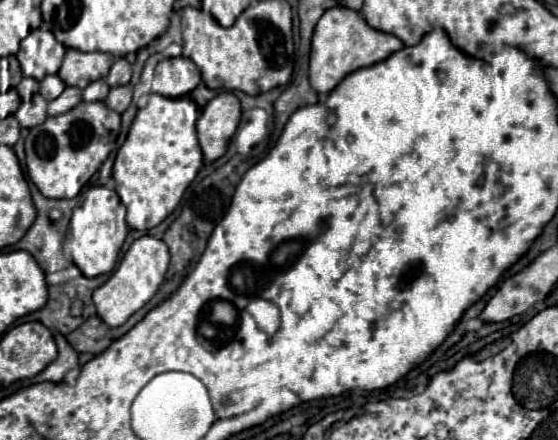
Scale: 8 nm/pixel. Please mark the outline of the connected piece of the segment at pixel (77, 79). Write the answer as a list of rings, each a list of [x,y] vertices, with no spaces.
[[[68,49],[64,63],[58,71],[58,77],[72,87],[84,89],[88,83],[104,79],[108,75],[114,57],[110,53],[84,53],[76,49]]]

